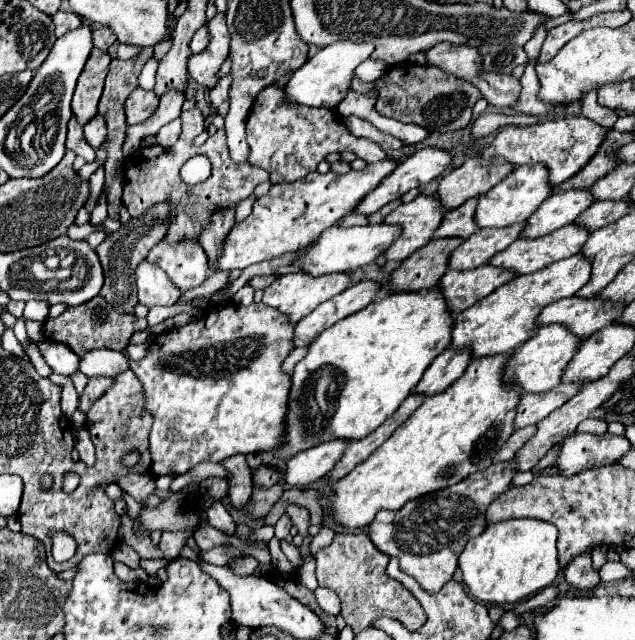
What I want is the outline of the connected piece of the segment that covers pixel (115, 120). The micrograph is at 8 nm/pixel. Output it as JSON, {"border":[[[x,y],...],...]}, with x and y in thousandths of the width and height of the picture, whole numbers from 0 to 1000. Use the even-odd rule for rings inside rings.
{"border":[[[230,75],[227,81],[220,81],[217,88],[205,91],[205,94],[189,94],[189,91],[180,91],[173,97],[173,109],[170,109],[170,119],[167,119],[167,134],[164,134],[164,144],[161,144],[161,153],[157,153],[157,163],[154,163],[154,178],[161,178],[161,184],[167,188],[167,197],[170,197],[170,216],[164,219],[164,231],[170,238],[170,247],[167,247],[167,256],[164,256],[164,266],[167,266],[167,297],[170,297],[170,338],[186,344],[186,331],[192,325],[192,294],[195,294],[195,269],[192,269],[192,253],[195,253],[195,244],[192,244],[192,222],[195,222],[195,213],[198,213],[198,181],[195,181],[195,159],[198,153],[205,150],[205,144],[217,134],[217,119],[220,119],[220,109],[224,103],[233,97],[233,91],[239,88],[239,75]]]}

